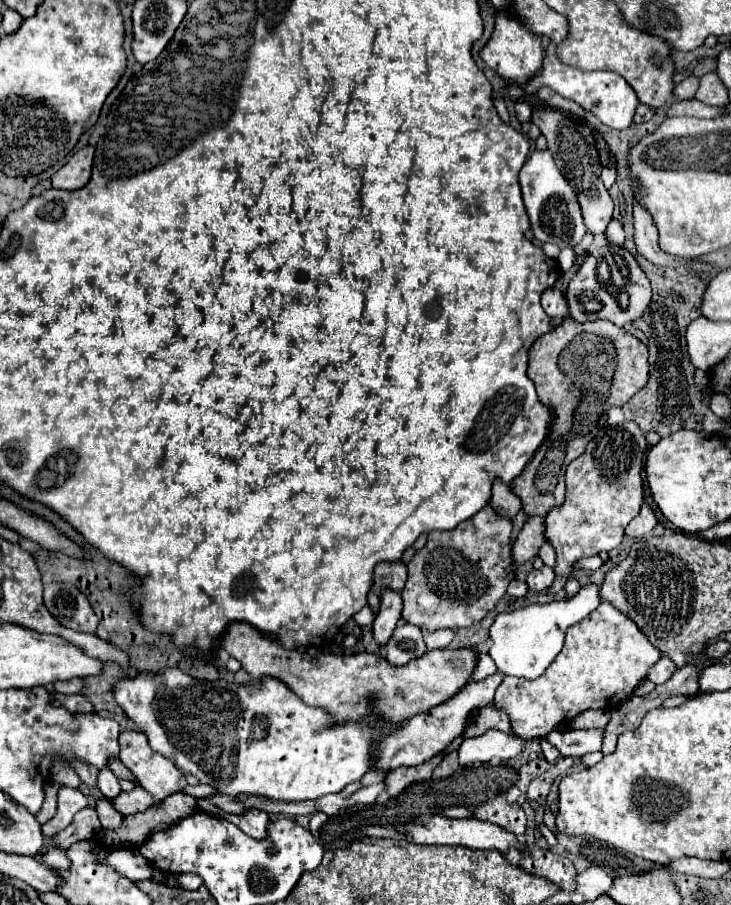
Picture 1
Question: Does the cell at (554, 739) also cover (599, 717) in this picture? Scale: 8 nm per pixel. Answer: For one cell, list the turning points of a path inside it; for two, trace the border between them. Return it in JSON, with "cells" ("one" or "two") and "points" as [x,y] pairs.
{"cells":"two","points":[[570,728],[574,730],[604,728]]}

